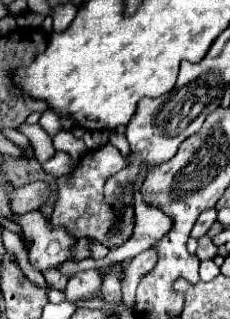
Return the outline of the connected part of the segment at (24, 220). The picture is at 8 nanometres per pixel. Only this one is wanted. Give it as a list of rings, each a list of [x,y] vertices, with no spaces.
[[[39,211],[17,217],[17,225],[21,225],[23,235],[31,239],[29,261],[33,269],[43,271],[57,267],[71,257],[69,249],[75,239],[69,237],[65,229],[51,229],[51,223]]]

